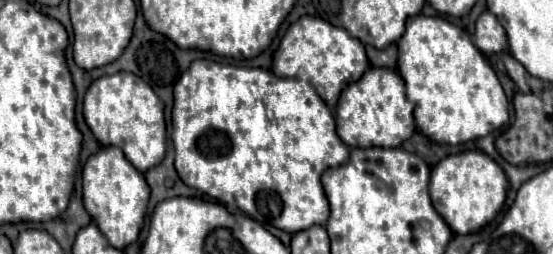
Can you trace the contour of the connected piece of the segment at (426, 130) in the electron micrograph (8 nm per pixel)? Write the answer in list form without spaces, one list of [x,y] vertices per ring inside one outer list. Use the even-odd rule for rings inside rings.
[[[417,16],[407,22],[407,30],[397,42],[399,46],[399,62],[397,72],[405,80],[407,100],[415,106],[415,124],[421,134],[439,144],[461,144],[481,136],[487,136],[493,130],[499,130],[505,122],[509,122],[509,102],[499,84],[495,70],[483,58],[483,54],[475,48],[469,34],[459,26],[451,24],[439,16]]]

